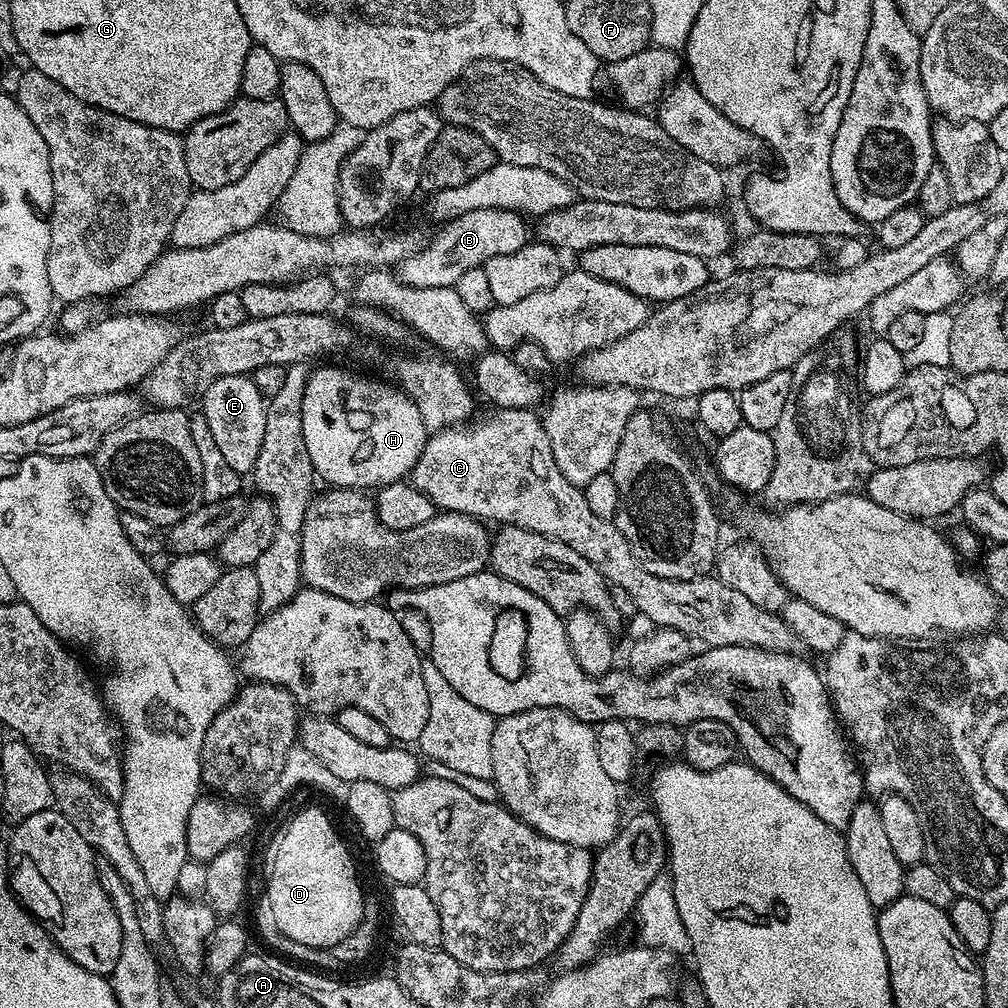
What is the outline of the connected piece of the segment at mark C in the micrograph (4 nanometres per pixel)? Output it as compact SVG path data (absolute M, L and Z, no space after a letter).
M496 408L481 420L476 418L463 426L443 428L440 432L431 433L418 462L412 467L411 485L421 491L436 510L475 516L484 522L497 520L495 523L500 526L518 526L551 540L566 542L566 546L570 546L570 550L578 550L586 562L594 562L609 585L622 586L634 600L637 612L646 614L646 618L650 618L650 622L657 628L676 628L693 641L701 640L701 645L710 648L754 646L767 652L796 654L801 651L799 636L790 630L790 626L786 626L783 618L777 613L762 610L762 606L754 606L746 594L734 590L734 586L726 586L726 582L722 582L715 574L699 576L693 580L671 580L647 572L638 558L633 556L632 547L626 538L622 538L615 523L606 518L598 518L598 514L590 510L583 491L570 483L562 470L558 470L544 421L536 414L531 408Z

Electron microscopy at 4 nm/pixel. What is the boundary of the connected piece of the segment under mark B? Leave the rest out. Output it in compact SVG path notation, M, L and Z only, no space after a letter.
M470 210L447 221L441 228L444 229L429 244L427 241L395 265L395 275L403 284L419 288L451 288L466 270L483 268L490 258L498 254L512 254L530 242L529 221L520 213L510 210Z

